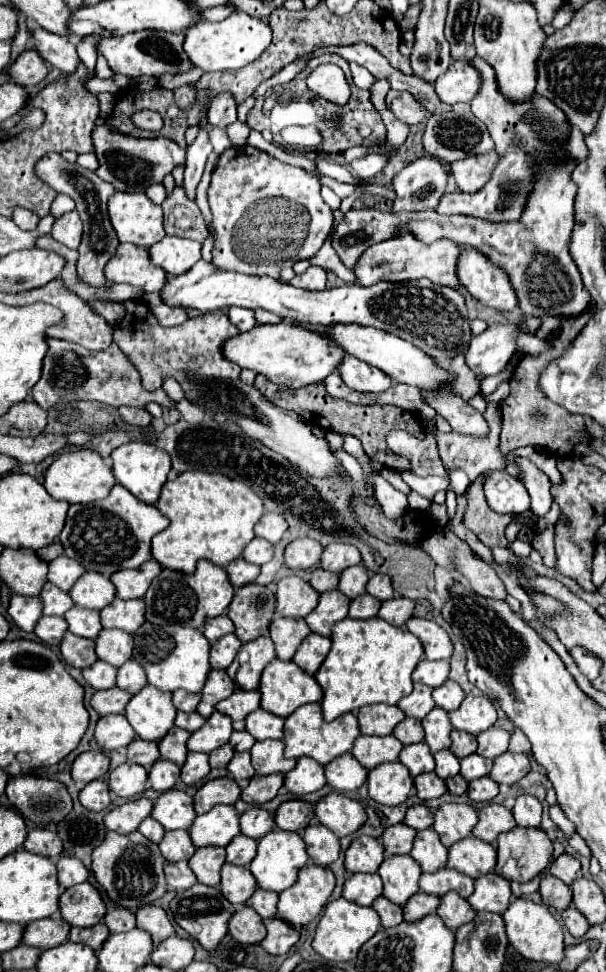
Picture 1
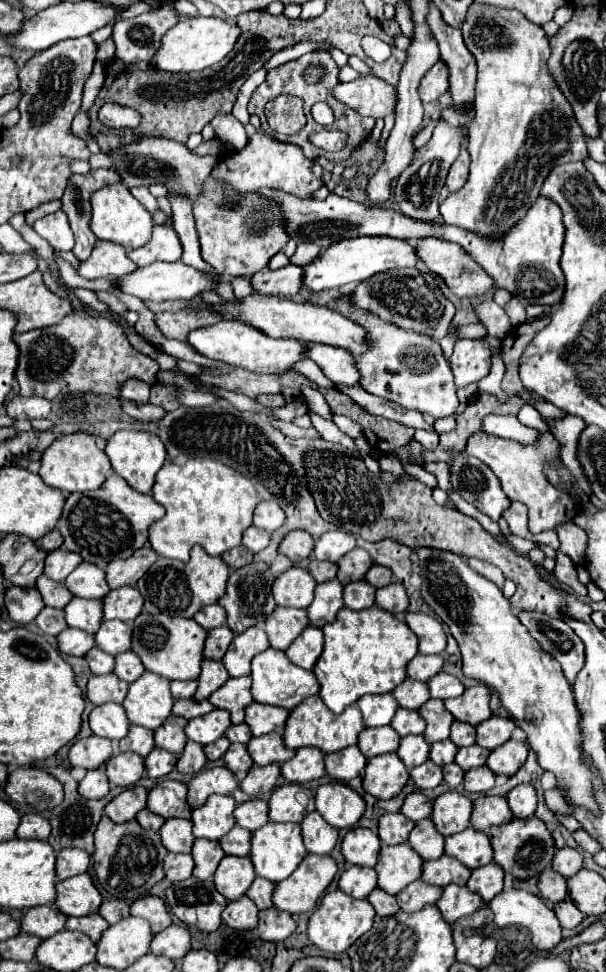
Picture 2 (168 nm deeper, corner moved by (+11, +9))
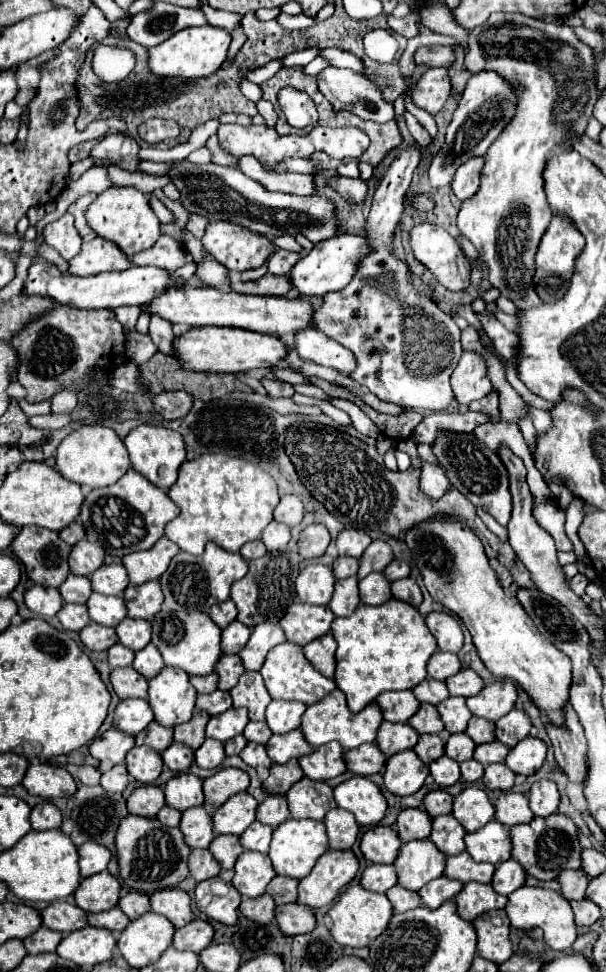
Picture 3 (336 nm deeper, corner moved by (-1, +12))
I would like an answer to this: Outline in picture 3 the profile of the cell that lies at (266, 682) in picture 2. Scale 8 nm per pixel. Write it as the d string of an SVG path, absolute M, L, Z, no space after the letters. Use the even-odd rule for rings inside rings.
M283 642L267 654L265 664L261 668L261 676L263 676L265 686L273 700L297 700L297 702L307 700L307 706L309 706L309 704L319 702L331 690L335 690L335 682L331 678L325 678L323 674L319 674L311 666L311 662L305 658L303 648L299 648L293 642ZM301 698L305 698L305 700L301 700Z

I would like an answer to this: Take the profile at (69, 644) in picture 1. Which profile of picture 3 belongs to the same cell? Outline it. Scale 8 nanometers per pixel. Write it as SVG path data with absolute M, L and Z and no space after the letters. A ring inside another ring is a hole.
M89 622L89 626L85 626L79 632L79 638L81 638L83 646L87 650L93 650L93 652L109 650L117 642L113 628L107 628L107 626L101 626L101 624L95 624L95 622Z

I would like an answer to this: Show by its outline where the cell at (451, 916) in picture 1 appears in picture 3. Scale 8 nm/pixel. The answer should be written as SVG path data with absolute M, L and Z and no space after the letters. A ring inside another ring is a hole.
M469 882L463 886L463 890L455 898L457 902L457 912L463 920L475 920L487 910L493 908L505 908L507 896L495 894L491 884L481 884L481 882Z

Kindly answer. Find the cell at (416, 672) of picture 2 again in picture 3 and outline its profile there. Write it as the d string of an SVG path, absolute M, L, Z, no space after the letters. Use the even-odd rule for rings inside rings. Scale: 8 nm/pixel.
M435 652L427 664L427 674L429 678L435 680L447 680L449 676L457 674L461 670L461 662L457 654L445 654L445 652Z

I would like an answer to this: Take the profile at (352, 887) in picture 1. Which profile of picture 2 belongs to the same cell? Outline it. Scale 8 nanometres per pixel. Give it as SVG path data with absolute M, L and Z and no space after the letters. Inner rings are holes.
M349 867L341 879L339 889L355 899L365 899L377 887L377 873L371 867Z

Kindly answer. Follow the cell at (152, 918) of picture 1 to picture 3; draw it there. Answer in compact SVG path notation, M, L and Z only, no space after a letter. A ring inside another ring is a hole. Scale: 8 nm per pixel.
M167 888L151 894L151 910L163 914L175 928L181 928L193 920L191 898L179 888Z

